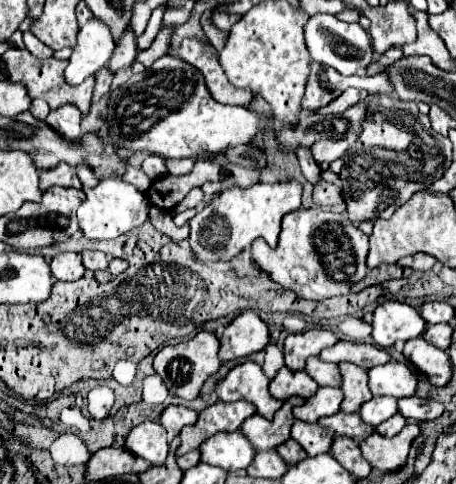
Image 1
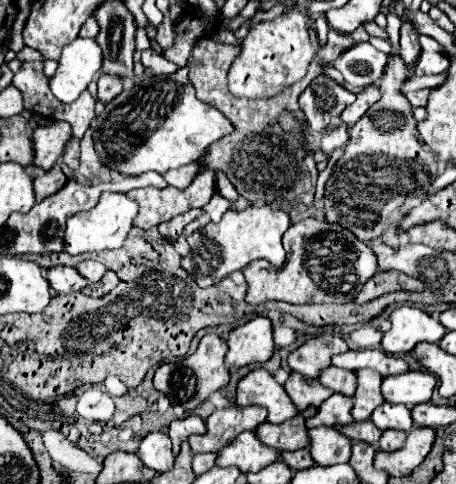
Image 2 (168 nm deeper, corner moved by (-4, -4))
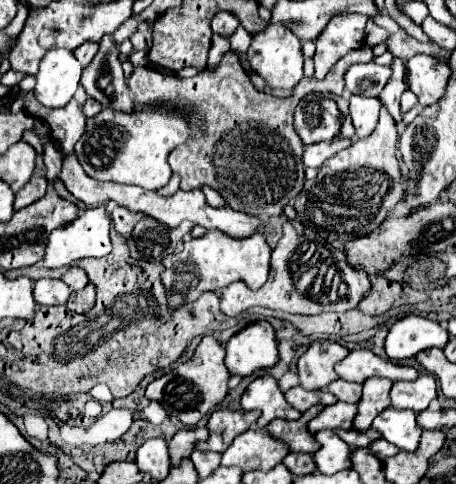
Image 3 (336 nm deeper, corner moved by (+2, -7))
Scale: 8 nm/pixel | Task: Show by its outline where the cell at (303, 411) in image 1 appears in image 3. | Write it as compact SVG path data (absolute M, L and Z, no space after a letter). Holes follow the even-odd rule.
M336 402L326 406L316 418L308 422L310 432L320 432L320 430L350 430L352 420L356 416L356 404L348 402Z

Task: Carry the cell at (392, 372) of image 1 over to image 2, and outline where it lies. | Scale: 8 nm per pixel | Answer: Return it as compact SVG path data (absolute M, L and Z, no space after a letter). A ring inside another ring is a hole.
M410 371L402 375L392 375L382 381L382 393L388 403L418 405L428 403L436 387L436 377L426 371Z

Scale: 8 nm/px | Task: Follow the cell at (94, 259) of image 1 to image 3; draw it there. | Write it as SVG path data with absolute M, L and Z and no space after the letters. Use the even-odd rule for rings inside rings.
M70 266L68 272L62 276L62 280L72 288L72 290L82 290L90 280L88 280L88 274L78 268L78 266Z

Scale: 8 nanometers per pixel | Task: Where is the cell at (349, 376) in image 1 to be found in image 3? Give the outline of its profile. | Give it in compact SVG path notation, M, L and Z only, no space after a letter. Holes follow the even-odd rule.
M370 378L364 382L362 398L358 400L358 414L354 418L354 428L364 432L370 428L374 416L390 406L388 392L392 388L392 382L386 378Z

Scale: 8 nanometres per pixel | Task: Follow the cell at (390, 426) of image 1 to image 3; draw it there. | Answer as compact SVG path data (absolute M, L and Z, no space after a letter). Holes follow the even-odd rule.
M380 438L380 440L374 440L374 444L370 444L370 450L372 450L372 454L374 456L378 456L380 460L384 460L384 458L388 458L388 456L394 456L394 454L398 454L398 446L394 446L394 444L390 444L388 440L384 440L384 438Z

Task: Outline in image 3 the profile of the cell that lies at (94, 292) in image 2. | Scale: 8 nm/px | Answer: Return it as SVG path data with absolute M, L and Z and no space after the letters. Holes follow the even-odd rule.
M88 284L86 288L82 288L78 292L72 292L66 306L70 310L74 310L74 312L86 312L86 310L90 310L94 306L94 298L96 298L96 286Z

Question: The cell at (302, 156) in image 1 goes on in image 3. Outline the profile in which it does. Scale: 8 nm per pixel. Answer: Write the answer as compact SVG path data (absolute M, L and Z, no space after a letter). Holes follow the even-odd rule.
M268 24L262 32L256 32L252 36L250 48L246 52L250 68L260 74L268 86L272 88L294 88L300 78L302 78L302 62L304 62L304 54L302 54L302 44L298 40L298 36L294 36L294 32L284 24Z

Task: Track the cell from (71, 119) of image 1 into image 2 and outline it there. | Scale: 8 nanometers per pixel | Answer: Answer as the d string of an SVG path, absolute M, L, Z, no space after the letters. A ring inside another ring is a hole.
M56 121L50 127L36 127L32 135L36 161L32 161L32 165L42 171L48 171L58 159L62 159L64 145L70 137L70 125L64 121Z

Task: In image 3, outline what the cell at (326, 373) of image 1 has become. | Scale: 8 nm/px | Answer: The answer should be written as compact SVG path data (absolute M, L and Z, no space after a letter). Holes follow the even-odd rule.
M342 378L330 382L326 390L330 394L334 394L338 400L350 402L350 404L356 404L362 396L362 384L354 384L354 382L348 382L348 380L342 380Z

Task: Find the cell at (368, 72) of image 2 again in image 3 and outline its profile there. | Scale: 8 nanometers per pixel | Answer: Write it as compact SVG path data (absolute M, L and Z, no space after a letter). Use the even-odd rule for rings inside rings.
M366 62L366 64L352 64L344 76L346 88L352 94L360 94L360 96L378 96L384 88L384 84L390 78L390 68L386 66L378 66L374 62Z

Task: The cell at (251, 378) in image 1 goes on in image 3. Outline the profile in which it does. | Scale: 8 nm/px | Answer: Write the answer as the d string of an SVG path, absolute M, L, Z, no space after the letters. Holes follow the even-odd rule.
M260 376L248 384L240 400L242 410L260 410L258 424L264 428L270 420L298 420L302 414L294 410L286 400L274 376Z

